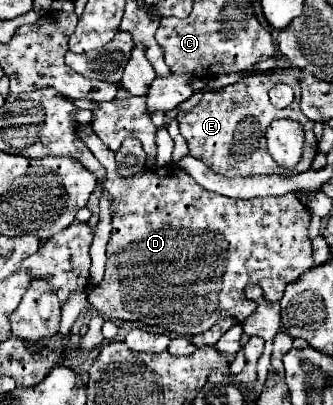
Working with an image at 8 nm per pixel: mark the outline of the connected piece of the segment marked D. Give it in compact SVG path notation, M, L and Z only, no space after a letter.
M79 124L77 128L79 138L85 142L85 146L95 154L95 158L105 166L107 174L103 180L103 188L113 196L113 232L111 232L111 240L107 244L107 266L105 266L105 276L103 282L97 284L93 290L89 290L87 298L89 304L95 306L99 310L99 314L103 314L105 318L111 320L137 320L145 326L153 326L153 332L161 332L167 334L169 338L177 338L177 336L193 336L193 334L201 334L205 330L209 330L217 320L227 318L227 316L235 316L239 322L243 322L253 310L255 310L255 302L249 300L245 296L245 286L247 284L259 284L263 288L263 296L269 302L275 302L283 296L285 286L289 282L295 282L305 270L313 268L313 258L311 258L311 240L307 234L309 228L309 218L311 212L309 208L293 194L283 194L283 196L267 196L267 198L249 198L249 200L237 200L237 198L227 198L215 192L205 190L203 186L199 186L185 170L181 170L175 164L163 166L163 168L153 168L153 170L145 170L139 174L133 174L129 178L123 178L117 174L117 166L115 166L115 154L101 142L101 138L97 138L97 134L93 134L93 128L89 124Z

